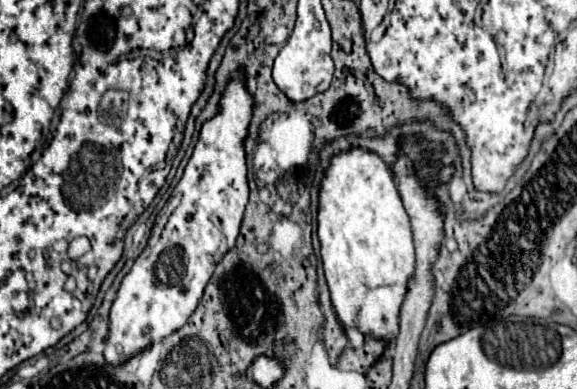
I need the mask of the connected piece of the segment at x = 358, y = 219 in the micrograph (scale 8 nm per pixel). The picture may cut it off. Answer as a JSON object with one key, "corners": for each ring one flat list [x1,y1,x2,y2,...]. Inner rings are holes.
{"corners":[[350,147,348,151,340,151,330,159,318,193,318,239,320,257,338,321,344,327,362,331,364,335,392,341,396,337,398,311,408,289,408,279,414,273,416,259,410,219,400,201,394,173,376,153,362,147]]}

